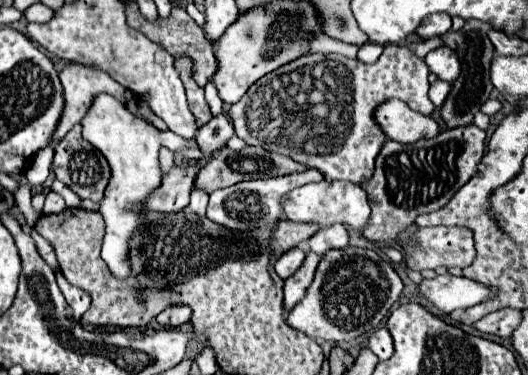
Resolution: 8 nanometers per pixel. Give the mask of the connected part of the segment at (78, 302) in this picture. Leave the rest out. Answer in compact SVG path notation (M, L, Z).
M57 272L57 284L59 284L59 288L61 288L65 300L69 302L69 308L73 310L73 316L71 316L71 318L73 318L75 322L79 322L81 316L83 316L83 312L89 308L89 302L91 302L91 300L89 300L89 294L83 292L81 288L69 286L69 282L63 278L61 272Z

